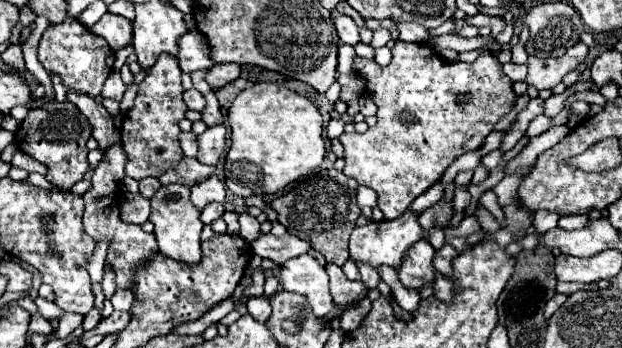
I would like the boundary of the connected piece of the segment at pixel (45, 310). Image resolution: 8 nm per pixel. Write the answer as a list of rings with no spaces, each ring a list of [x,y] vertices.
[[[40,296],[37,297],[34,302],[37,305],[41,315],[44,316],[47,320],[59,320],[64,314],[64,311],[57,307],[53,302],[48,302]]]

